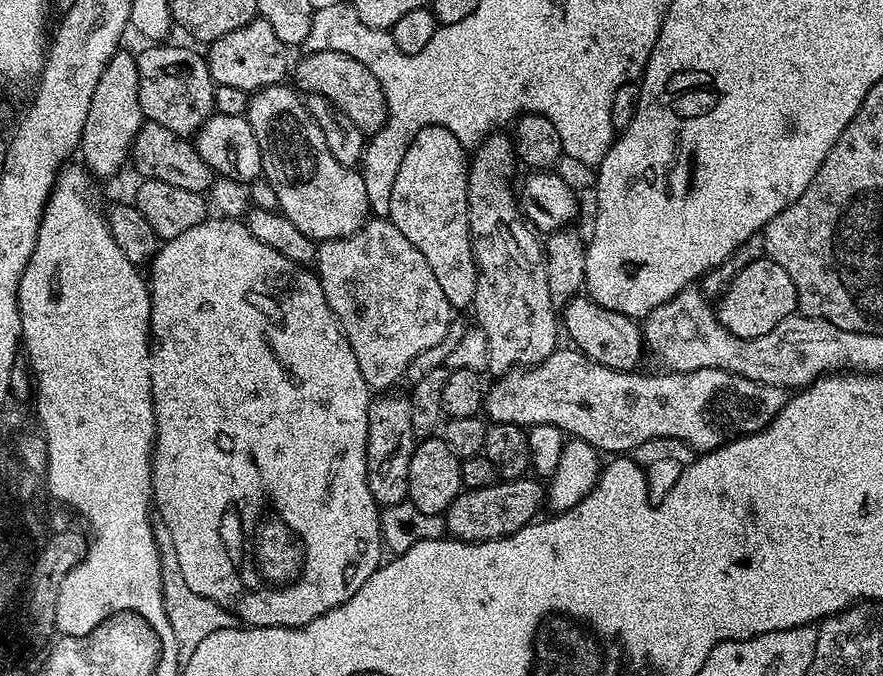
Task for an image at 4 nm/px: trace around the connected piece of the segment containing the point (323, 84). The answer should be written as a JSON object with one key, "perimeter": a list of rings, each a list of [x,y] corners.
{"perimeter":[[[334,50],[325,52],[308,52],[300,61],[295,61],[295,87],[301,93],[324,96],[331,104],[338,106],[354,126],[365,134],[375,134],[384,129],[388,122],[388,103],[384,97],[381,77],[375,72],[366,70],[362,62],[350,58],[350,54],[338,54]]]}

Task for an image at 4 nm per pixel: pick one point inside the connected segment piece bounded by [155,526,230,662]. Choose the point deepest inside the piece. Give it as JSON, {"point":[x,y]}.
{"point":[190,617]}

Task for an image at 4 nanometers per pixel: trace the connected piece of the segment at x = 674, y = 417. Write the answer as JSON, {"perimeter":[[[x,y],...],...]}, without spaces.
{"perimeter":[[[557,347],[540,364],[521,366],[497,375],[496,381],[493,384],[491,381],[484,393],[483,415],[493,424],[550,424],[560,428],[569,437],[585,440],[604,454],[628,454],[642,446],[642,442],[663,436],[671,440],[682,440],[689,448],[703,454],[742,436],[761,432],[790,399],[787,389],[754,382],[726,370],[664,370],[661,376],[639,376],[641,373],[636,370],[616,372],[577,352],[575,347],[567,347]]]}

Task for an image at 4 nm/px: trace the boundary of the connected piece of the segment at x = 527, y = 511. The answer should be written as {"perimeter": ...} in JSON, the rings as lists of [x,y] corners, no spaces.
{"perimeter":[[[539,479],[504,480],[489,488],[470,488],[461,491],[442,517],[448,527],[447,535],[454,540],[464,540],[468,544],[481,544],[491,540],[501,540],[537,519],[536,511],[546,496],[546,488]]]}

